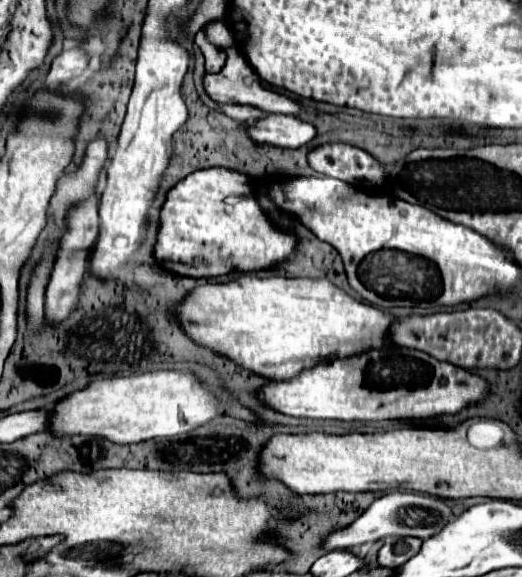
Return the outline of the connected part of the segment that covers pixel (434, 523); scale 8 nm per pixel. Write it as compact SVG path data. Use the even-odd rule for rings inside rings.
M406 491L386 493L384 497L376 499L352 525L328 535L324 541L324 547L328 551L350 549L354 545L378 541L378 539L384 539L388 535L398 535L398 537L412 535L412 537L420 537L420 539L430 539L430 535L436 535L442 527L446 527L450 517L452 517L450 507L446 507L446 503L438 497L420 495L420 493L406 493Z

